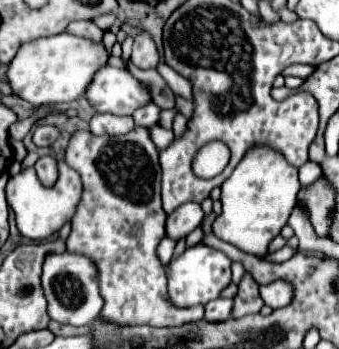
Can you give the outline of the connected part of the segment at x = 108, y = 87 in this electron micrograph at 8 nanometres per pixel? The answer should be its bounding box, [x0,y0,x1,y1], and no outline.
[86,65,150,115]

